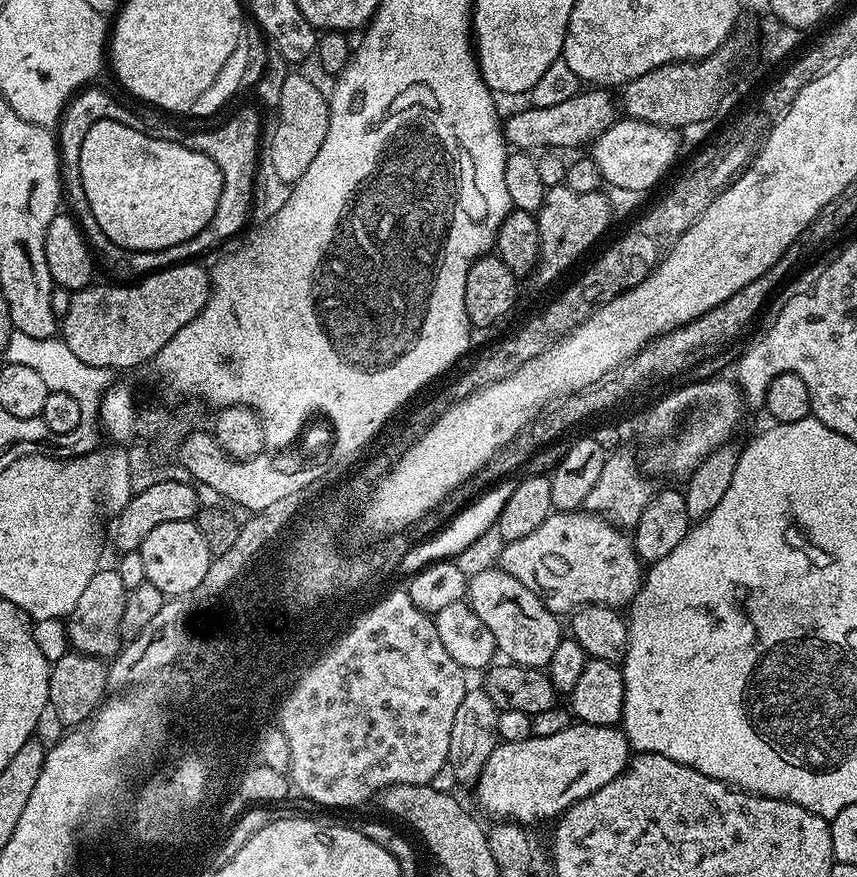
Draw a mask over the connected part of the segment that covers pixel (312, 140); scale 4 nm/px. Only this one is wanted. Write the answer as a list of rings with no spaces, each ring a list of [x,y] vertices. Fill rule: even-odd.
[[[300,70],[293,71],[286,78],[286,83],[282,86],[282,98],[274,110],[276,116],[276,129],[272,132],[272,145],[267,145],[266,156],[272,159],[272,172],[281,180],[285,186],[291,186],[310,170],[310,162],[314,162],[314,157],[318,154],[322,142],[326,139],[326,130],[330,126],[330,110],[328,109],[328,96],[311,80],[308,76],[303,76]]]

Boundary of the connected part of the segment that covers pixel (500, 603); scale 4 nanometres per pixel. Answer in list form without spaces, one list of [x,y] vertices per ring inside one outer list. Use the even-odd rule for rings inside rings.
[[[499,567],[484,568],[481,572],[471,573],[468,576],[468,591],[466,593],[466,603],[472,607],[474,614],[486,622],[490,632],[494,634],[496,651],[505,661],[513,664],[520,664],[523,668],[543,669],[550,662],[550,657],[554,655],[558,642],[562,639],[560,624],[557,613],[551,612],[549,608],[538,599],[518,578],[508,576]]]

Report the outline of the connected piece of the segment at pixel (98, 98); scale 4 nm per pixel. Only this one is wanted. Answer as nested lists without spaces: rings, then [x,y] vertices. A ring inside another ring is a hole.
[[[97,86],[85,87],[73,96],[69,101],[68,107],[65,109],[65,113],[61,116],[58,125],[56,137],[57,148],[60,150],[60,183],[66,198],[74,194],[72,190],[78,190],[78,194],[86,196],[86,190],[84,190],[82,183],[82,141],[86,138],[86,133],[90,130],[90,126],[94,125],[95,122],[102,120],[121,122],[123,125],[133,127],[134,130],[142,130],[150,134],[151,137],[162,138],[163,140],[172,140],[172,131],[178,126],[178,124],[174,122],[148,124],[142,115],[122,104],[106,91],[96,87]],[[70,182],[78,182],[78,184],[76,184],[78,188],[72,188]]]

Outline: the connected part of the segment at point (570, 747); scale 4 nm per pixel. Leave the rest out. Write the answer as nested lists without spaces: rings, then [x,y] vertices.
[[[573,722],[566,730],[558,734],[550,734],[550,738],[529,736],[522,741],[508,741],[497,743],[489,756],[480,777],[474,783],[476,800],[480,808],[488,816],[496,816],[500,822],[515,822],[521,826],[533,826],[547,816],[558,818],[562,813],[574,806],[582,798],[594,794],[594,790],[602,790],[606,782],[618,778],[628,767],[630,749],[628,739],[619,727],[594,726]]]

